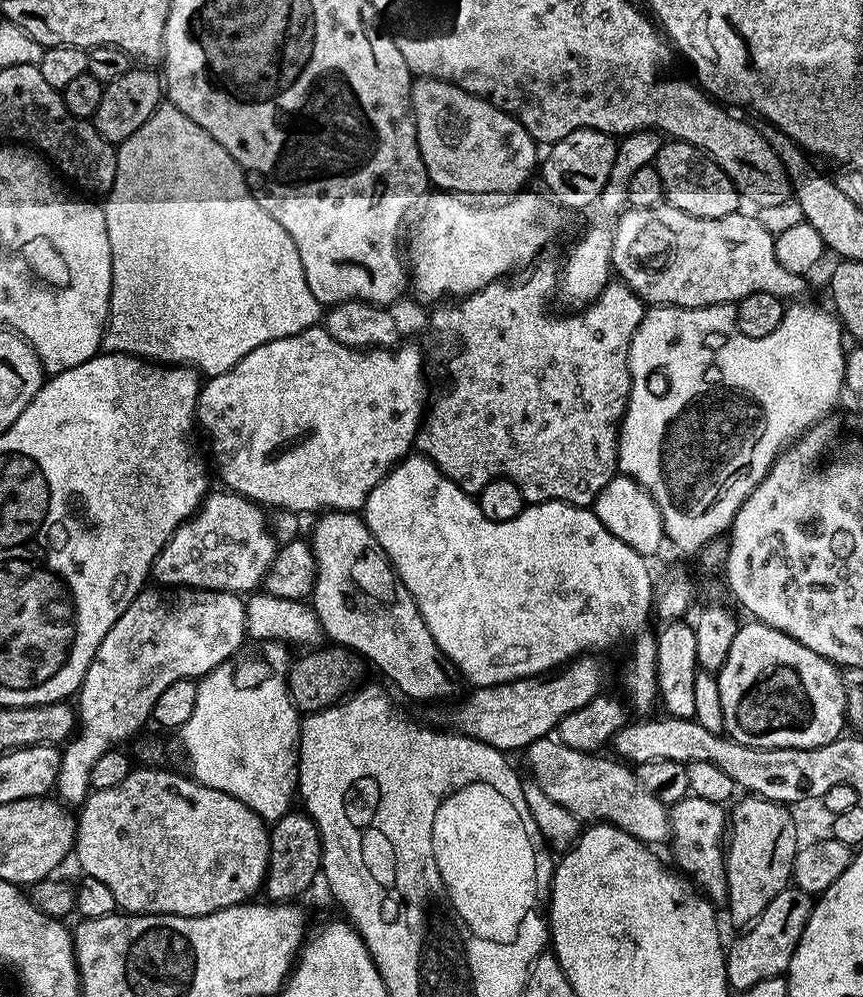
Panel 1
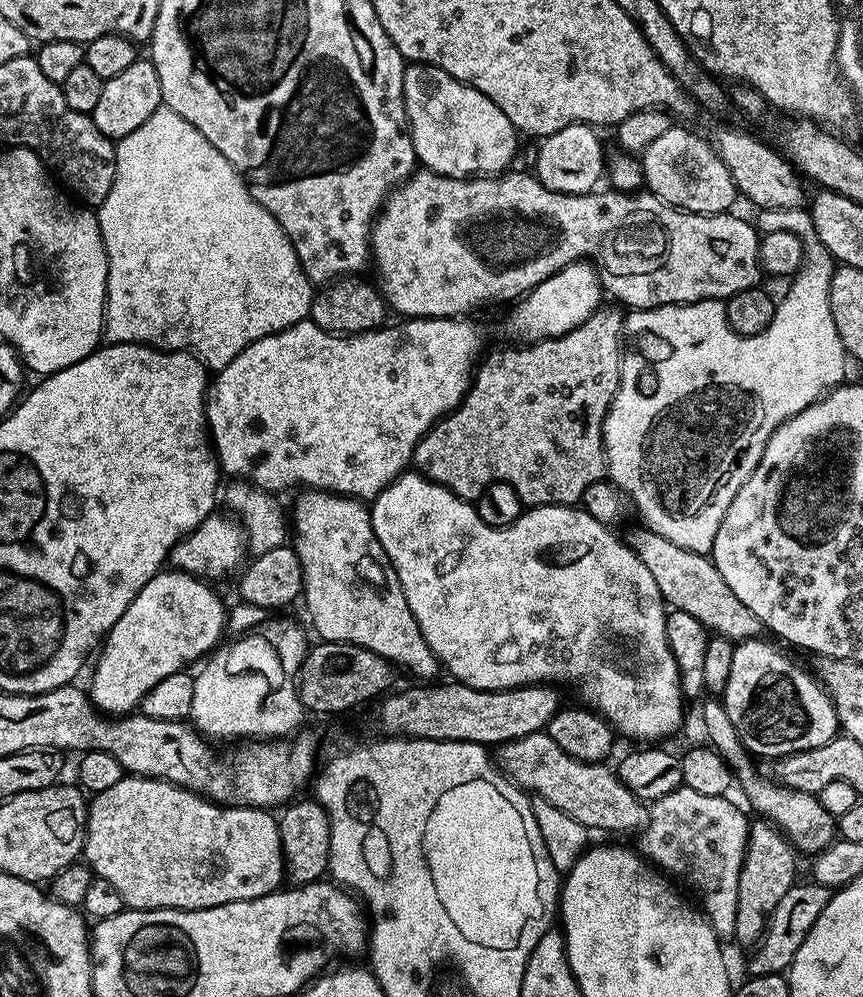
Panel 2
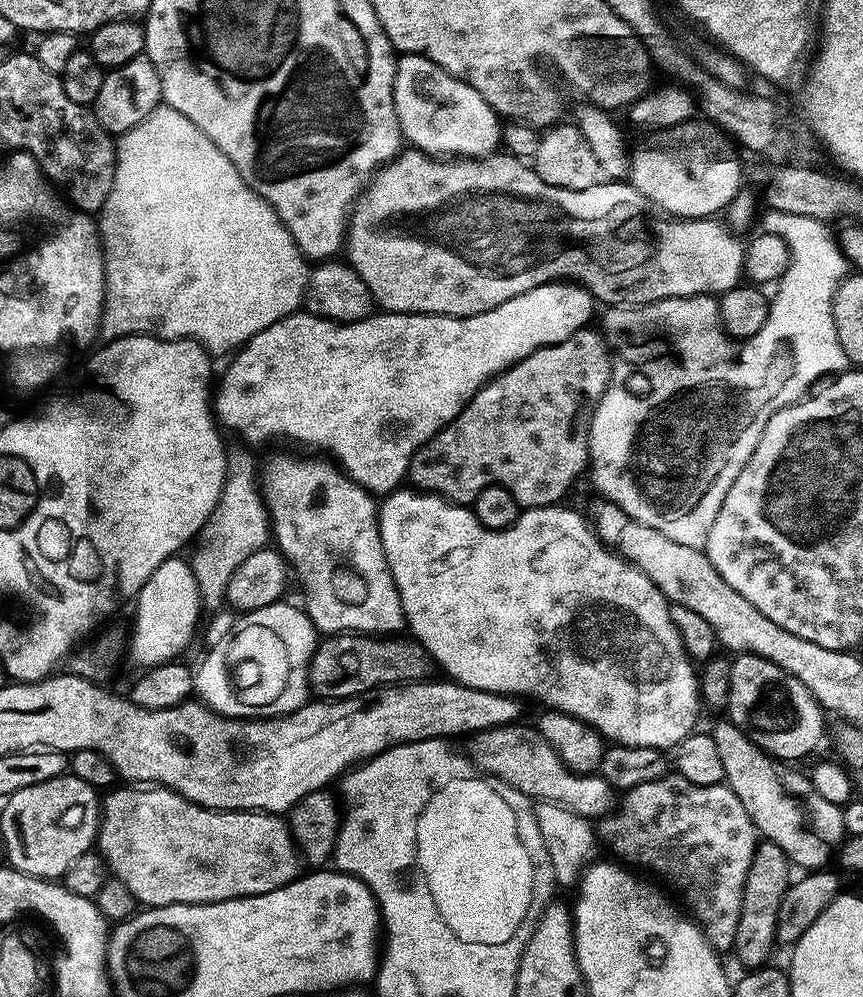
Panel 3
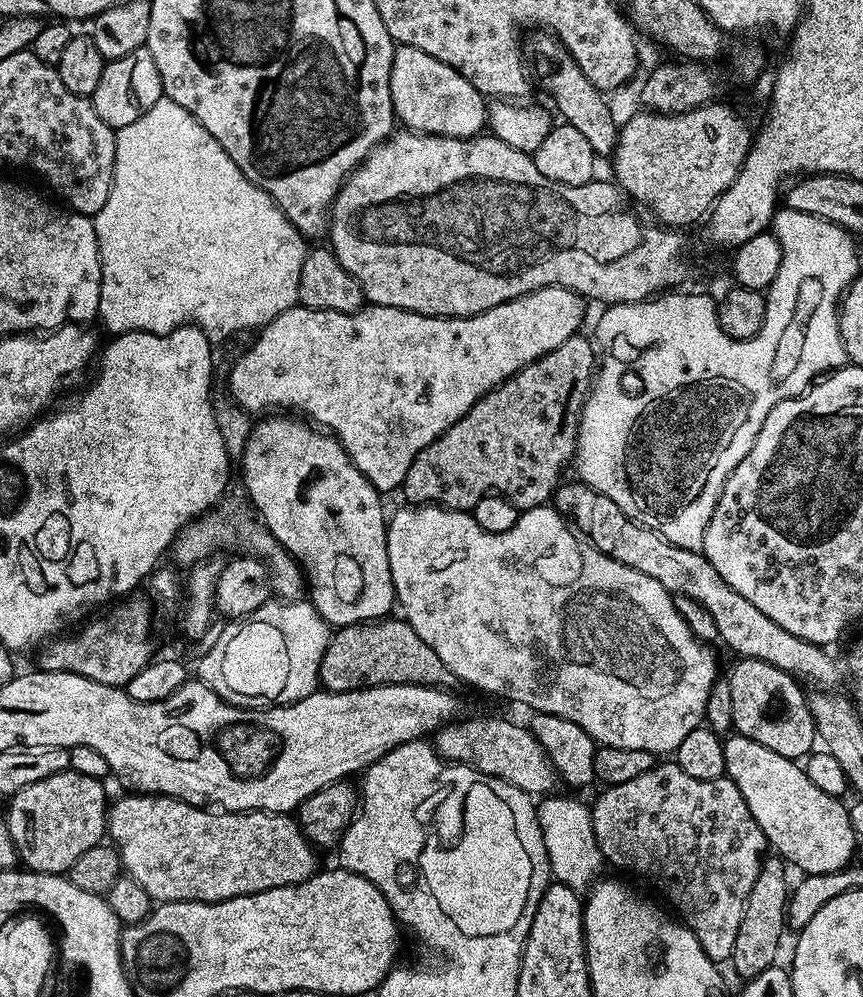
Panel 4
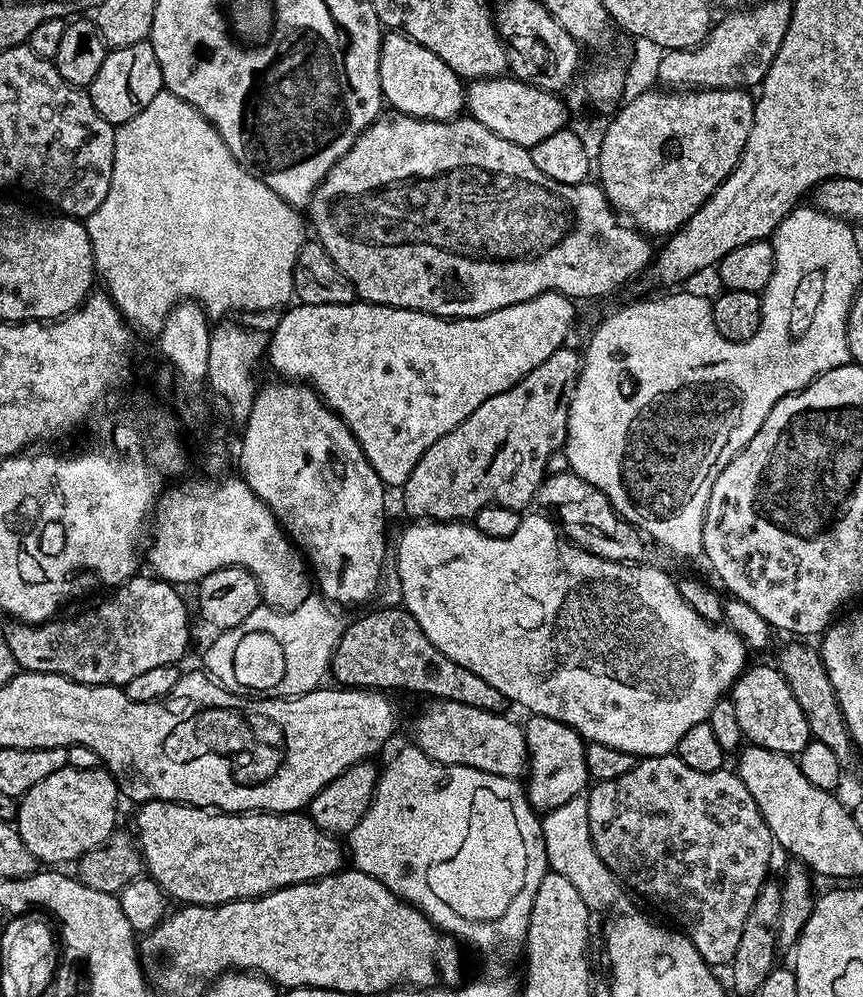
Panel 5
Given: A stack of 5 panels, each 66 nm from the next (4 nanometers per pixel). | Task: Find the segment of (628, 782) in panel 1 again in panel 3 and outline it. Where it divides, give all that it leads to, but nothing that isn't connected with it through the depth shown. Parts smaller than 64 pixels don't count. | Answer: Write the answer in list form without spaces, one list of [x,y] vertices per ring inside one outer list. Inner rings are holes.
[[[517,722],[475,733],[467,741],[468,759],[481,772],[497,776],[533,801],[560,804],[571,812],[589,818],[603,818],[613,811],[614,789],[600,775],[579,776],[578,773],[571,772],[554,750],[554,746],[550,746],[550,742],[542,738],[539,730],[535,727],[523,728],[522,725],[523,723]]]

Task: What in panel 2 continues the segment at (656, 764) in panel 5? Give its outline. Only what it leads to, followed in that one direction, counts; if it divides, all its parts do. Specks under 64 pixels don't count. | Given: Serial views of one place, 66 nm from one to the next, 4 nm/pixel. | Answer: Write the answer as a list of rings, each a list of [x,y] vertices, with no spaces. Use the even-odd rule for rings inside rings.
[[[678,787],[670,794],[651,801],[648,808],[648,819],[639,833],[638,851],[645,860],[651,862],[661,873],[669,877],[681,876],[688,883],[688,888],[697,896],[699,907],[707,916],[716,935],[721,938],[735,937],[734,918],[738,910],[738,878],[744,850],[748,843],[750,820],[736,804],[731,804],[728,796],[714,794],[698,794],[698,790]]]

